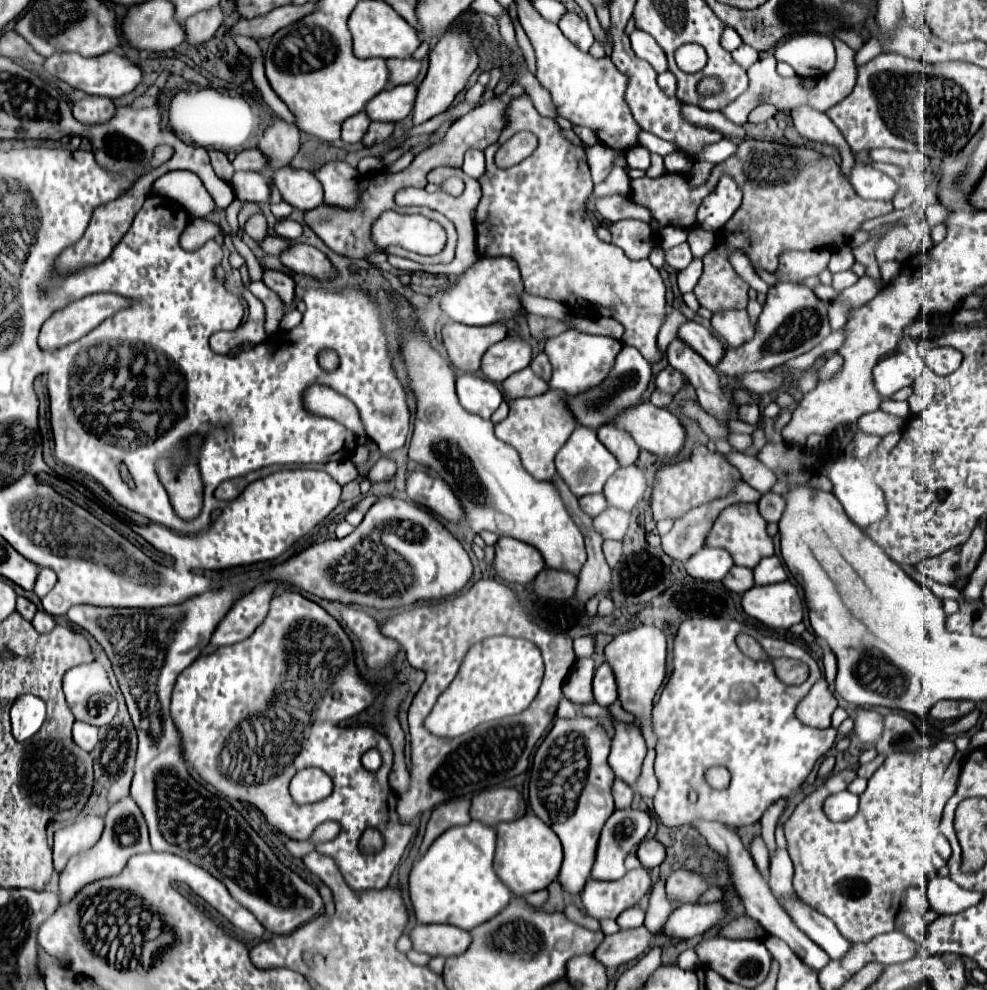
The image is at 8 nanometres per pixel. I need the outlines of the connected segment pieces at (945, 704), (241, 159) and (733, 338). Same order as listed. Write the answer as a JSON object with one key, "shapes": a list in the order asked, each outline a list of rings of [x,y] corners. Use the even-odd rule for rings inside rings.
{"shapes":[[[[939,701],[931,709],[933,719],[959,719],[961,715],[967,713],[967,707],[971,709],[971,703],[967,705],[965,701]]],[[[249,149],[241,151],[235,157],[235,171],[263,171],[265,167],[265,155],[261,151]]],[[[747,311],[715,313],[713,319],[711,319],[711,327],[713,327],[715,335],[727,347],[739,347],[741,343],[749,341],[753,337],[753,333],[755,333]]]]}

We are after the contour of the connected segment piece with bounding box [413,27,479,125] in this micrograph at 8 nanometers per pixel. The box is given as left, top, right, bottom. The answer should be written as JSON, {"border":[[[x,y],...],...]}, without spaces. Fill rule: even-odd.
{"border":[[[457,27],[453,31],[447,31],[439,39],[439,43],[433,47],[433,51],[429,53],[429,71],[427,71],[425,81],[419,87],[419,95],[417,95],[415,109],[413,109],[413,123],[421,125],[421,123],[429,121],[431,117],[447,111],[449,105],[453,103],[455,95],[461,89],[465,89],[469,77],[477,69],[477,63],[479,63],[479,57],[475,53],[473,45],[471,45],[469,35],[461,27]]]}

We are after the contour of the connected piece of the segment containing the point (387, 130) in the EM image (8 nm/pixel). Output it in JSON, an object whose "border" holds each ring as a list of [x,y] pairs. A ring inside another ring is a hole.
{"border":[[[373,121],[371,127],[369,127],[369,131],[367,131],[367,135],[363,137],[363,143],[365,143],[367,147],[373,147],[373,145],[377,145],[377,143],[387,141],[387,139],[393,135],[393,131],[395,131],[395,125],[393,125],[393,123]]]}

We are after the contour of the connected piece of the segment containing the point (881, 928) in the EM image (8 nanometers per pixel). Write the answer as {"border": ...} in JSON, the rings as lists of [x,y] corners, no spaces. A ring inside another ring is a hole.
{"border":[[[939,741],[933,749],[921,751],[917,755],[893,753],[883,761],[883,765],[869,779],[869,785],[861,795],[857,817],[843,823],[829,821],[823,813],[823,801],[829,795],[825,789],[817,787],[809,797],[805,797],[797,805],[789,821],[783,825],[789,855],[795,865],[793,889],[797,897],[809,907],[813,907],[815,911],[829,917],[845,939],[853,943],[869,943],[873,937],[893,931],[905,887],[925,883],[927,873],[937,875],[937,869],[931,863],[931,857],[935,851],[935,841],[941,835],[941,831],[933,815],[935,813],[933,795],[935,795],[939,777],[945,773],[955,751],[957,749],[953,741]]]}

